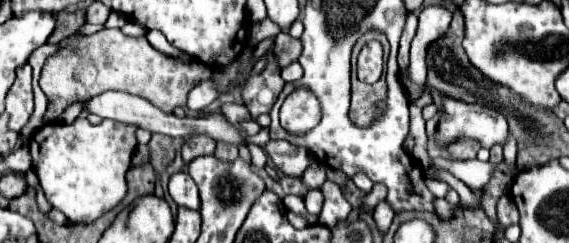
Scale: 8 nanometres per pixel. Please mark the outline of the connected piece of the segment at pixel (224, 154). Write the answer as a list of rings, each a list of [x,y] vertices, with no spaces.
[[[218,142],[214,156],[216,156],[218,160],[224,160],[224,162],[234,162],[234,160],[238,158],[238,148],[232,148],[230,144]]]

